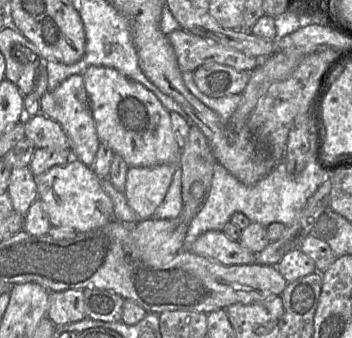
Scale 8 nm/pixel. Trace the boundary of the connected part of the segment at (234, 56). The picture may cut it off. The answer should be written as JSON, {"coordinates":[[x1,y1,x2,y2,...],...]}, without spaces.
{"coordinates":[[183,29,166,35,176,55,181,73,194,72,198,67,217,63,230,66,237,71,252,72,260,59,208,41]]}

